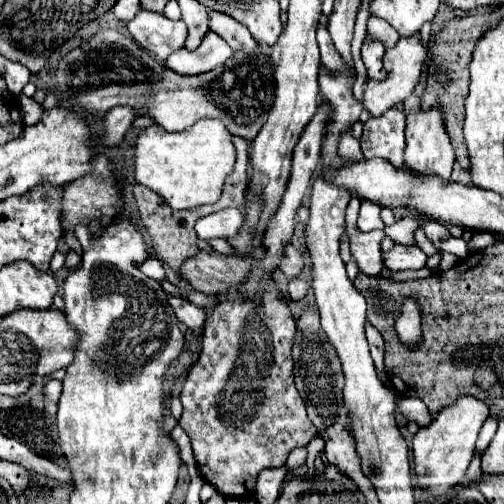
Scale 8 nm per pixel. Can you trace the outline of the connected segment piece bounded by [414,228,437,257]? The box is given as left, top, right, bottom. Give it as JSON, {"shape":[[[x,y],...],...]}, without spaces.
{"shape":[[[422,228],[415,232],[416,245],[427,255],[432,256],[437,252],[434,245],[428,240]]]}

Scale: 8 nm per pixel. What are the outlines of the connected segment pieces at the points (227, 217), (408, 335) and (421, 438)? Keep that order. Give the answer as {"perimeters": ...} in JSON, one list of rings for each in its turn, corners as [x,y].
{"perimeters":[[[[224,208],[220,212],[208,214],[196,222],[196,234],[202,240],[234,236],[242,226],[242,212],[238,208]]],[[[404,298],[394,330],[406,346],[418,346],[422,342],[422,308],[414,298]]],[[[462,396],[456,404],[444,408],[430,426],[420,428],[414,434],[414,472],[418,476],[416,486],[430,492],[434,498],[444,496],[450,488],[464,482],[466,468],[474,456],[474,444],[478,432],[488,418],[488,406],[476,398]]]]}

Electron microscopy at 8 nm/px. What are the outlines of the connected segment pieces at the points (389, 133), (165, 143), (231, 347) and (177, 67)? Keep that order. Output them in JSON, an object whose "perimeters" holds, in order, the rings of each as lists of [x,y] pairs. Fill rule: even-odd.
{"perimeters":[[[[390,108],[380,118],[370,118],[364,124],[360,148],[366,160],[384,158],[394,168],[404,166],[404,112]]],[[[198,120],[184,132],[166,132],[154,124],[136,142],[136,182],[158,192],[172,210],[190,210],[220,198],[224,180],[234,170],[234,160],[232,134],[220,120]]],[[[320,104],[314,120],[300,136],[292,154],[288,188],[260,240],[264,260],[252,262],[244,284],[230,290],[210,312],[204,326],[200,358],[192,366],[180,394],[184,406],[180,426],[190,436],[198,470],[224,498],[252,498],[256,478],[262,470],[284,466],[294,448],[308,446],[318,436],[306,414],[304,400],[294,388],[290,352],[296,324],[288,304],[280,298],[274,270],[280,264],[284,246],[292,238],[296,210],[302,206],[312,174],[320,164],[320,146],[328,116],[330,108]],[[264,278],[270,284],[260,288]]],[[[208,32],[194,52],[188,52],[182,48],[180,52],[174,52],[166,64],[172,72],[178,72],[182,76],[196,76],[210,72],[212,68],[218,68],[232,56],[232,48],[226,44],[222,36],[216,36],[214,32]]]]}

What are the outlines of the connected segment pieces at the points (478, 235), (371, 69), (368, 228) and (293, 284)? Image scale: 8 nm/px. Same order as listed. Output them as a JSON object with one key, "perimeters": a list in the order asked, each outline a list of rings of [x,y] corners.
{"perimeters":[[[[474,232],[474,236],[468,240],[468,248],[472,250],[484,250],[486,246],[492,246],[494,242],[498,242],[498,238],[490,232]]],[[[366,34],[364,38],[364,44],[362,44],[362,62],[368,70],[368,78],[374,78],[374,80],[384,80],[384,66],[382,66],[382,56],[384,56],[386,48],[380,40],[372,38]]],[[[362,200],[360,216],[358,216],[358,228],[360,232],[372,232],[376,228],[384,228],[384,222],[380,220],[380,208],[368,200]]],[[[296,278],[296,280],[290,280],[288,284],[288,292],[292,300],[302,300],[306,296],[306,290],[308,290],[308,280]]]]}

